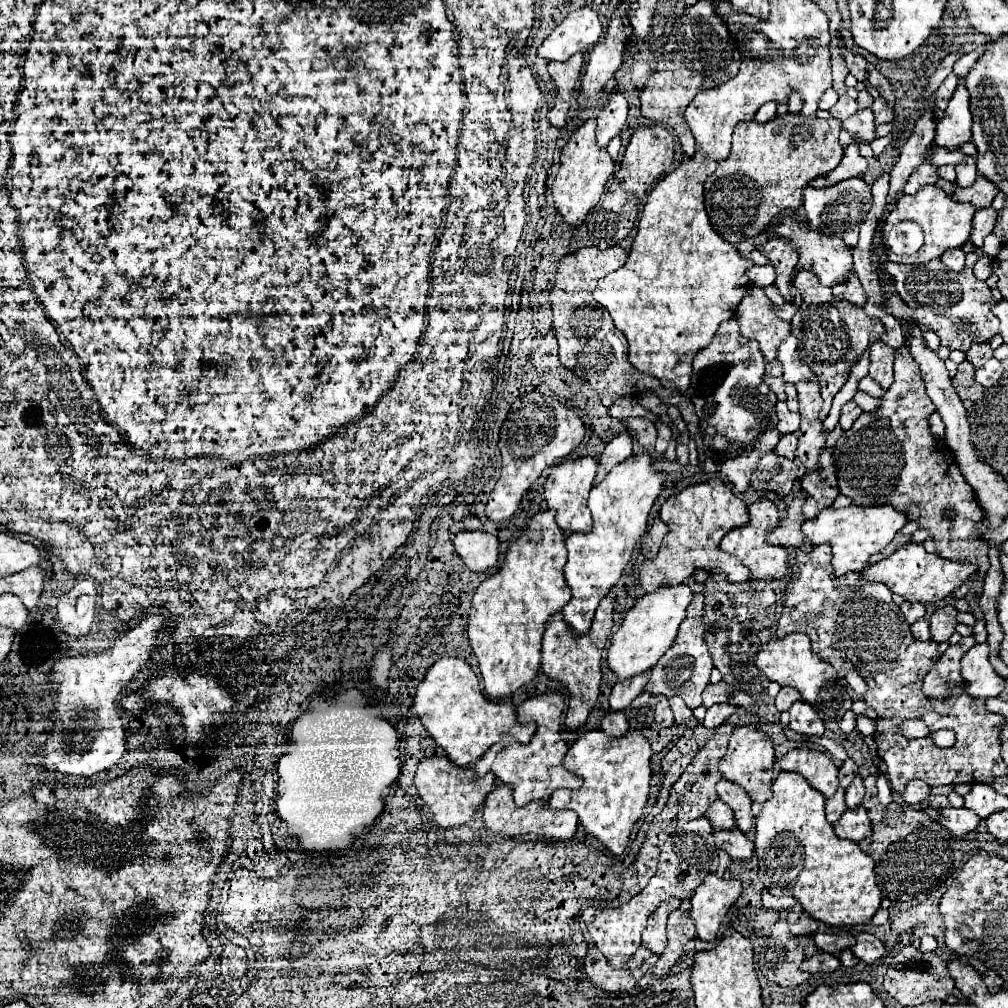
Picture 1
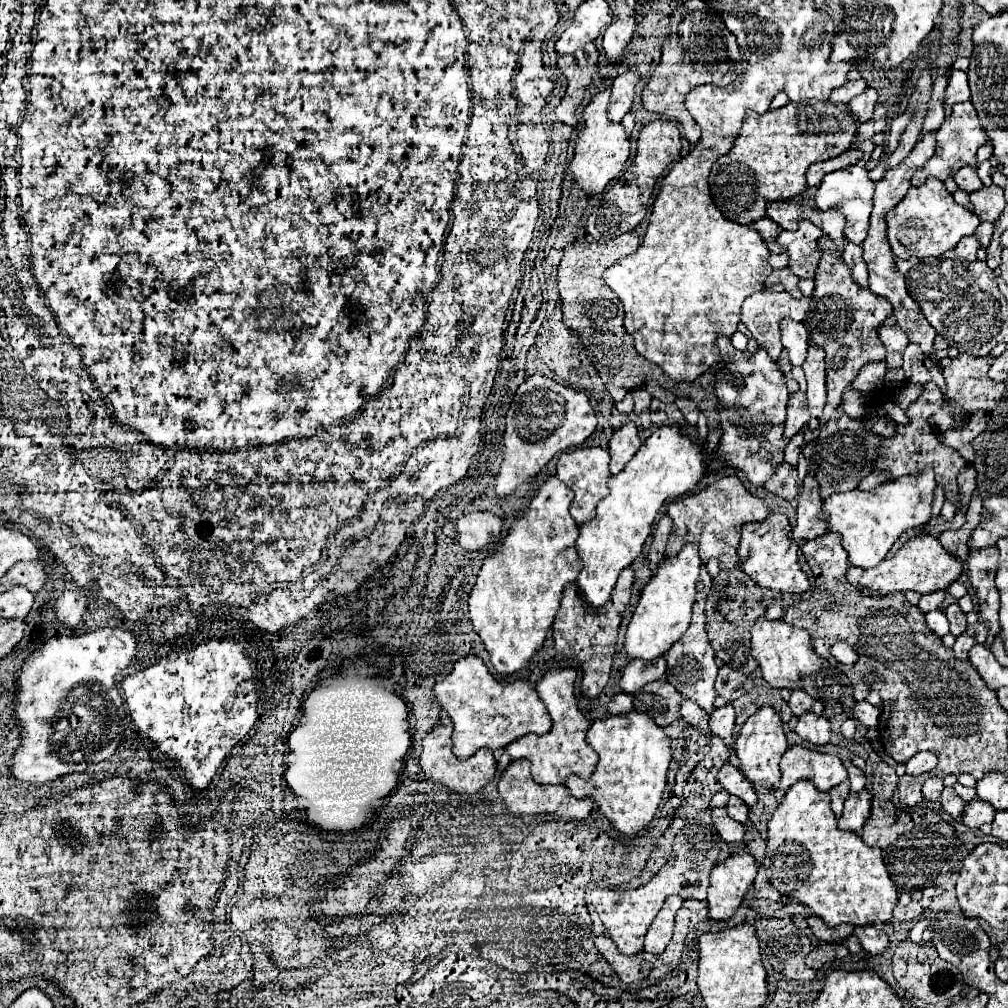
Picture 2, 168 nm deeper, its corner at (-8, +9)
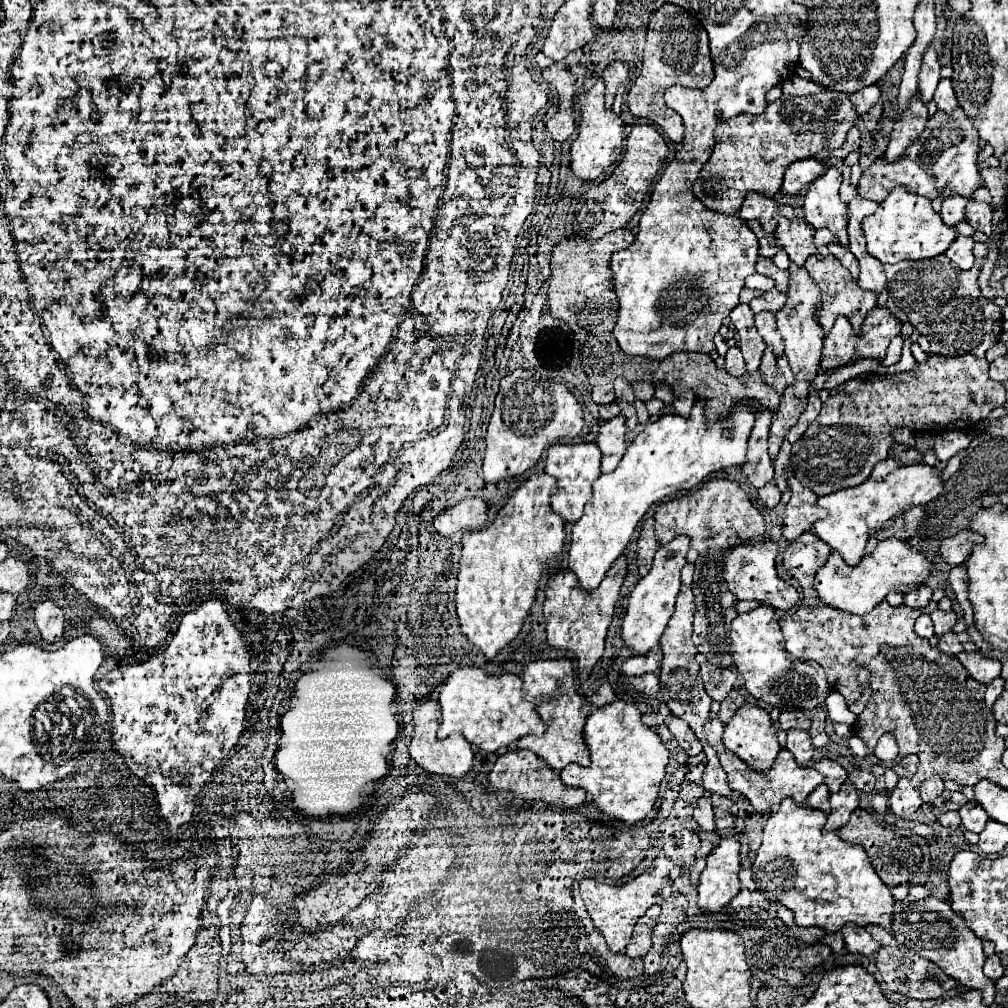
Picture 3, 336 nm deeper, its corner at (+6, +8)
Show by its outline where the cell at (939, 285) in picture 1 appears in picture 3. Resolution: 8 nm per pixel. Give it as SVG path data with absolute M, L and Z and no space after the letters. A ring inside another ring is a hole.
M944 254L922 262L886 264L888 310L900 322L910 322L920 334L928 336L934 354L974 354L984 358L986 350L998 342L1002 332L1002 308L986 300L980 292L978 274L982 264L984 260L976 260L972 270L958 270Z

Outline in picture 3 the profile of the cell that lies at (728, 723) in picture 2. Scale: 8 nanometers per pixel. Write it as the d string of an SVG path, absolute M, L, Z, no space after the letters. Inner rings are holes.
M712 718L712 720L706 724L706 740L708 740L708 744L716 750L718 758L720 758L720 764L722 764L722 768L724 768L726 774L728 774L728 786L730 786L730 790L742 794L744 798L748 798L748 802L750 802L758 812L770 810L774 804L782 802L786 796L792 798L796 804L802 804L804 798L806 798L818 784L822 784L822 774L818 774L814 768L802 768L802 766L798 766L796 760L794 760L794 756L792 756L786 748L780 750L780 754L778 754L778 758L774 760L772 768L770 768L766 774L758 776L758 770L752 770L752 768L750 768L746 762L742 762L736 754L732 754L730 750L726 750L726 746L722 744L722 728L724 728L722 722L720 722L718 718Z

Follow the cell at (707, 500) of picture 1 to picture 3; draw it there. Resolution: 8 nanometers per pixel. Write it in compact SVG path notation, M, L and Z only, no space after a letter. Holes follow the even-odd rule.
M710 478L696 492L662 502L656 508L654 520L656 520L656 538L660 544L668 544L678 534L690 536L692 540L690 554L688 554L690 564L694 564L698 554L706 552L708 548L734 548L766 532L764 518L752 506L746 492L736 482L724 478Z

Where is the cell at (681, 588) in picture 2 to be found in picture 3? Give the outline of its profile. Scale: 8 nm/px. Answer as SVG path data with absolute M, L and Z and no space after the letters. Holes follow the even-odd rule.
M680 534L672 542L660 546L654 554L652 570L648 576L644 576L632 590L626 606L626 616L622 622L622 638L624 642L638 654L646 654L652 648L660 644L660 636L674 612L674 602L680 592L680 570L686 564L686 552L688 552L690 538Z

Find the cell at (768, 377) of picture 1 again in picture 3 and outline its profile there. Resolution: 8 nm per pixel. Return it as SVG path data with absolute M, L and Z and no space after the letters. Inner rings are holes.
M766 346L766 350L764 350L760 370L762 370L762 378L766 378L766 384L770 384L776 392L784 392L786 380L784 380L782 372L780 372L778 366L776 366L776 356L774 356L774 352L770 350L770 346Z

